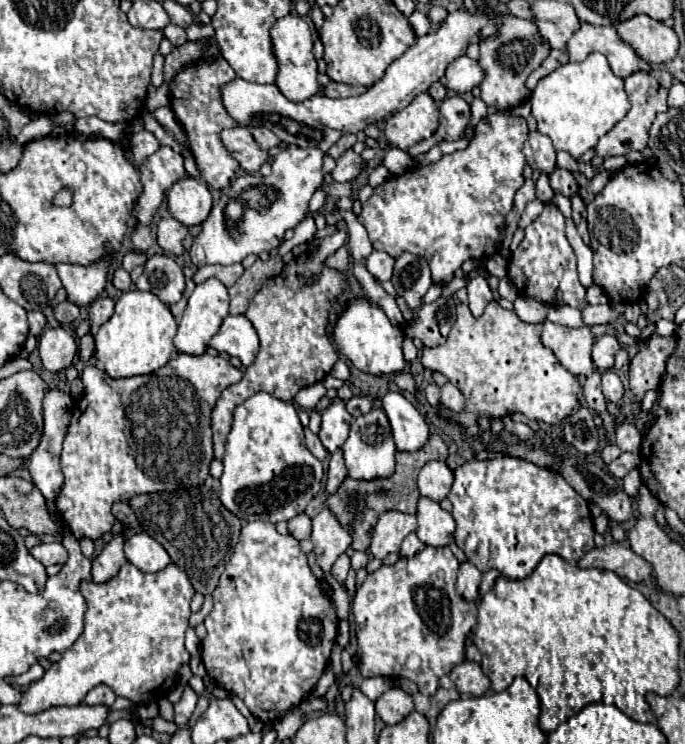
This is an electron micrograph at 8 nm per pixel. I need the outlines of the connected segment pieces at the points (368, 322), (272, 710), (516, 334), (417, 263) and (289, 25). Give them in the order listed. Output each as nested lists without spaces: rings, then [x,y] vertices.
[[[356,298],[348,304],[344,314],[338,318],[334,328],[334,340],[340,346],[340,352],[362,372],[382,376],[382,374],[398,374],[404,370],[406,360],[402,356],[402,340],[404,332],[394,326],[388,316],[370,300]]]
[[[248,522],[220,576],[214,590],[214,608],[204,624],[208,634],[202,640],[202,662],[210,678],[228,692],[240,696],[254,718],[264,724],[274,724],[288,708],[294,708],[308,698],[324,672],[336,640],[338,616],[332,602],[322,594],[320,582],[312,574],[298,540],[290,534],[278,534],[276,526],[270,522]]]
[[[492,300],[480,318],[472,316],[468,304],[458,304],[456,324],[446,344],[424,347],[420,362],[428,370],[442,372],[466,398],[462,412],[452,412],[438,404],[438,414],[456,424],[464,436],[480,436],[480,418],[502,418],[514,412],[530,416],[530,420],[560,424],[578,404],[580,382],[552,356],[540,340],[542,324],[522,322],[512,310]]]
[[[404,252],[396,258],[392,284],[396,292],[408,302],[408,306],[414,310],[422,304],[422,296],[432,284],[430,278],[430,266],[420,256],[414,256],[410,252]]]
[[[288,14],[276,20],[276,24],[270,30],[270,36],[272,36],[274,54],[278,58],[278,68],[280,68],[278,78],[276,78],[276,86],[280,88],[280,92],[292,102],[302,102],[318,94],[320,90],[318,68],[316,68],[316,58],[312,52],[312,32],[310,32],[308,22],[298,14]]]

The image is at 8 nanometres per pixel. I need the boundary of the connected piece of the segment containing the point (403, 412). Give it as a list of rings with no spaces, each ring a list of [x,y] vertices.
[[[388,392],[382,398],[382,408],[390,420],[396,450],[400,452],[416,452],[428,440],[428,424],[422,414],[400,394]]]

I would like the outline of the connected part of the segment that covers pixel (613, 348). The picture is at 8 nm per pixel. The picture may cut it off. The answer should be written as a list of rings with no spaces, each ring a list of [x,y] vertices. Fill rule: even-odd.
[[[600,336],[592,348],[592,362],[598,370],[610,370],[614,366],[614,356],[620,350],[620,344],[616,340],[616,336]]]

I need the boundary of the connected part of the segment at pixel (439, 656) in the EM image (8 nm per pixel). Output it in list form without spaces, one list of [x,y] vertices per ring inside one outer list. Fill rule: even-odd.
[[[424,546],[412,558],[402,558],[394,566],[380,566],[374,574],[368,574],[352,602],[360,672],[364,678],[408,678],[422,694],[434,696],[438,680],[466,660],[464,642],[476,624],[480,602],[468,602],[458,596],[458,568],[460,564],[450,548]],[[410,656],[420,658],[416,670],[406,666]]]

